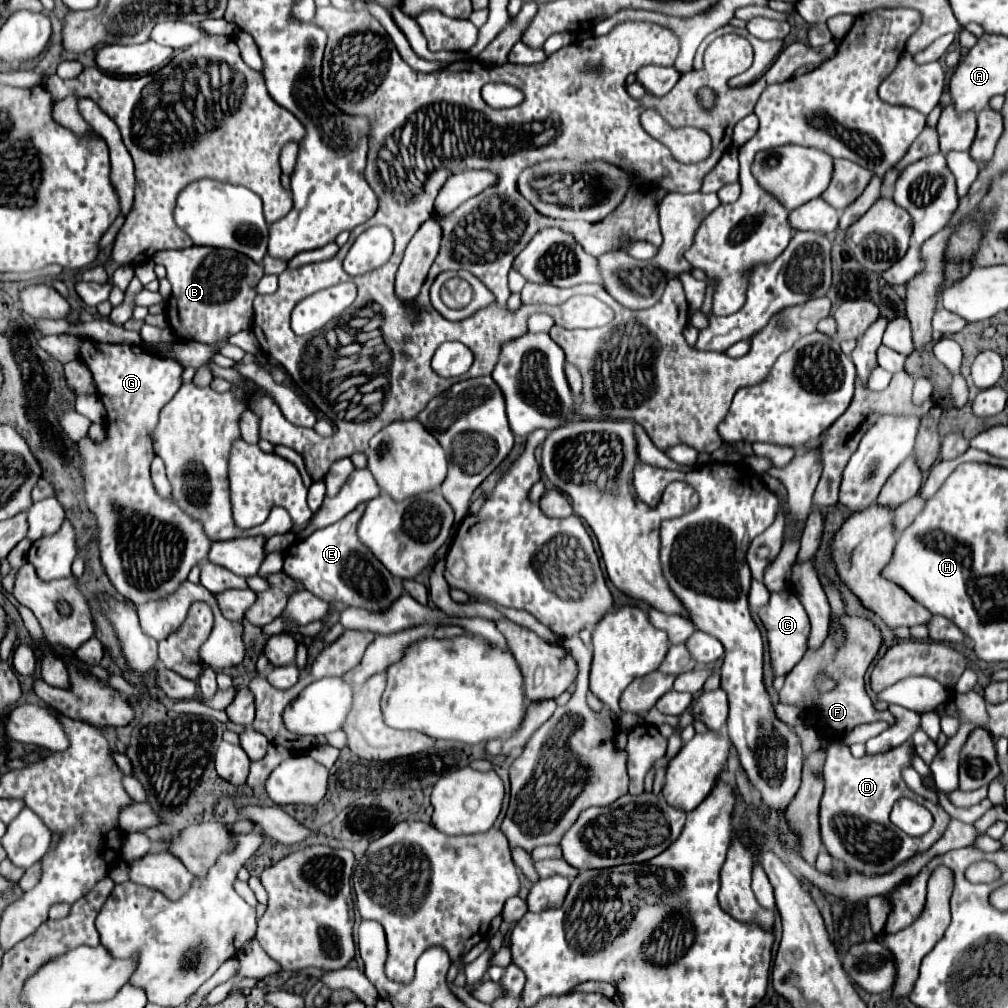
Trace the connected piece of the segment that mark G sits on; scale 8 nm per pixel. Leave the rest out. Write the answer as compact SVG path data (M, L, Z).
M80 338L80 360L92 372L96 382L98 398L106 408L108 436L104 442L96 444L88 436L78 442L80 454L84 458L84 482L86 482L86 502L90 512L98 520L98 548L100 558L112 586L132 600L136 606L148 600L164 598L174 592L190 574L190 570L200 564L212 546L212 540L204 534L202 526L182 514L174 502L160 498L150 480L150 462L156 456L152 448L152 430L158 424L158 414L170 402L170 398L182 386L182 366L170 358L162 358L144 346L132 344L104 344L90 338Z

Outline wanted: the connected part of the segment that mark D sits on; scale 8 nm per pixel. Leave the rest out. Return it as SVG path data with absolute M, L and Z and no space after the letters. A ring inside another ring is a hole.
M832 742L826 748L826 762L822 768L826 788L820 802L822 842L826 850L830 852L830 856L836 860L842 860L848 870L856 870L866 876L886 874L898 864L910 860L914 854L928 850L944 834L950 820L944 808L932 802L926 802L924 798L916 798L916 794L908 790L908 786L904 784L900 776L900 770L904 766L910 766L910 748L912 748L912 742L906 742L884 754L864 756L864 758L854 758L848 746L840 742ZM902 796L916 798L922 806L926 806L932 812L934 826L928 834L920 838L912 838L890 822L892 804ZM872 822L884 832L874 832L874 830L866 832L866 824L872 824Z

